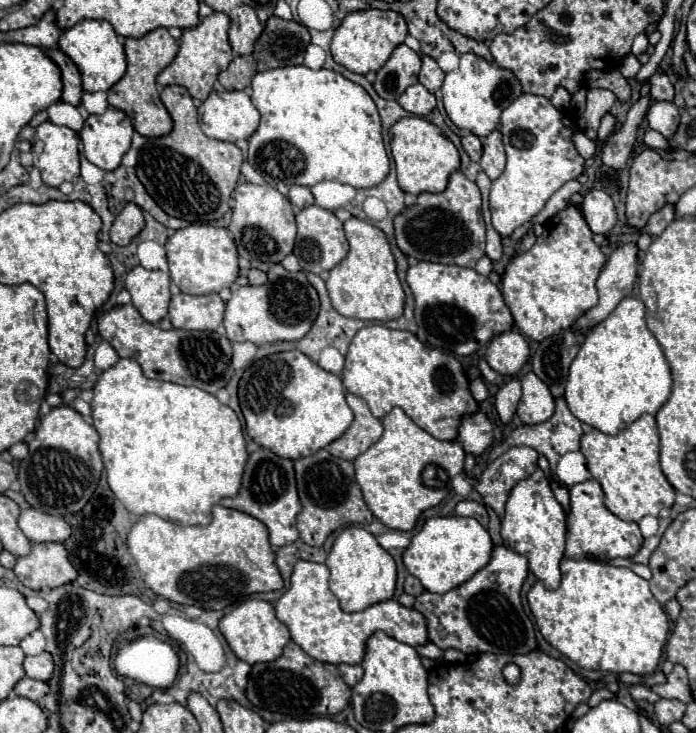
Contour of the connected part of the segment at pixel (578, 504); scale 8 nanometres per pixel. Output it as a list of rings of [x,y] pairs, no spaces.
[[[588,479],[576,483],[568,489],[570,493],[570,513],[566,517],[566,551],[564,557],[570,559],[594,559],[594,561],[610,561],[616,557],[634,557],[644,541],[638,523],[624,521],[610,513],[604,505],[604,493],[598,481]]]

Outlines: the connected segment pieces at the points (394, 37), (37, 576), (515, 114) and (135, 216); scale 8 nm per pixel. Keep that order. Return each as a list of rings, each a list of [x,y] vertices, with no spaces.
[[[380,9],[354,11],[354,13],[348,13],[340,23],[340,27],[334,31],[330,51],[336,63],[344,65],[352,73],[366,75],[368,71],[378,71],[388,61],[390,53],[400,43],[404,43],[406,35],[408,35],[406,21],[396,11],[380,11]]]
[[[32,543],[30,553],[18,557],[12,571],[22,585],[36,591],[44,587],[60,587],[78,577],[62,543]]]
[[[520,95],[510,107],[502,111],[500,131],[506,145],[506,169],[492,181],[490,189],[490,213],[492,227],[508,237],[512,231],[538,215],[546,201],[566,181],[576,179],[584,171],[584,159],[570,141],[572,119],[564,117],[546,97]]]
[[[126,203],[126,207],[116,215],[110,229],[110,239],[116,245],[128,245],[144,227],[142,209],[136,203]]]

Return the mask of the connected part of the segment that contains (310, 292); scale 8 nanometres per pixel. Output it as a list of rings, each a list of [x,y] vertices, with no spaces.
[[[272,265],[268,271],[268,281],[264,285],[246,285],[232,291],[230,301],[226,301],[224,327],[226,337],[236,341],[250,341],[254,345],[266,345],[274,341],[298,341],[302,339],[320,309],[318,293],[308,283],[302,271],[292,273],[282,265]]]

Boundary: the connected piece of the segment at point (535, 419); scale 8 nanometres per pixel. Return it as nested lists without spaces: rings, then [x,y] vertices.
[[[532,371],[522,377],[522,399],[518,403],[518,417],[526,425],[544,423],[554,413],[554,397],[548,385],[540,381]]]

